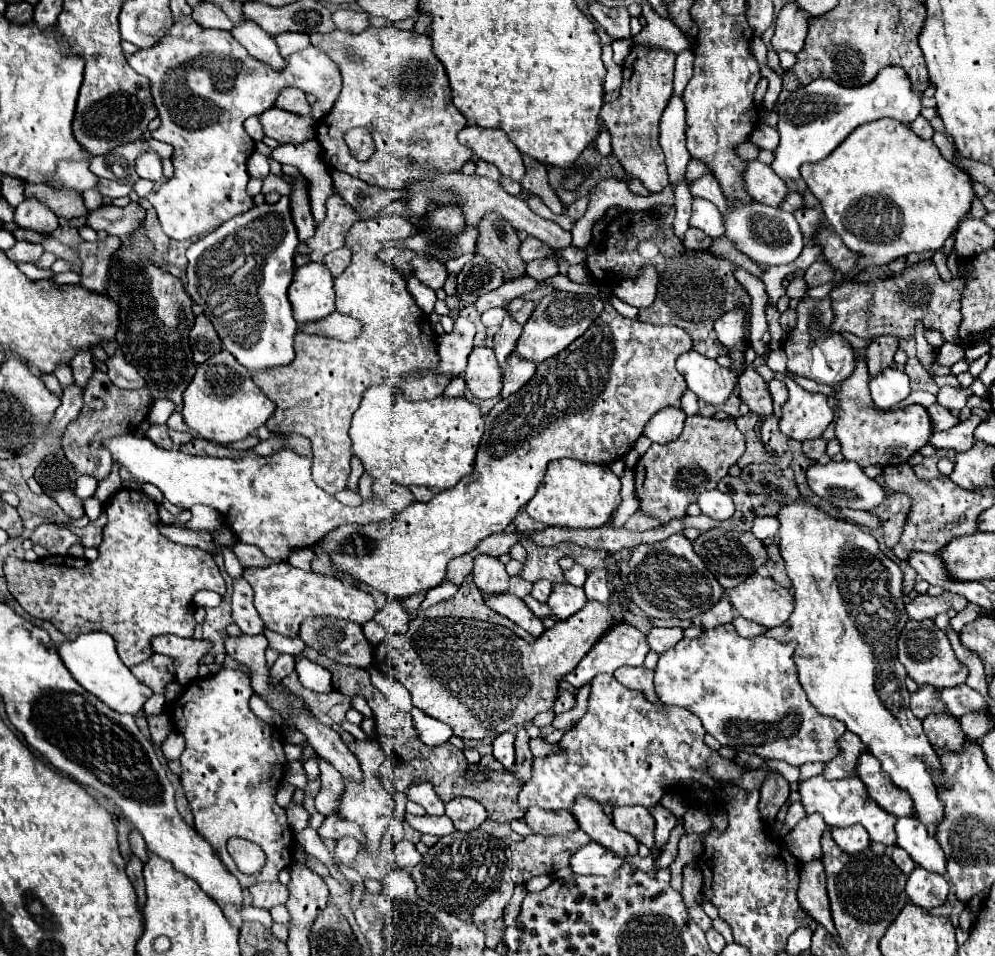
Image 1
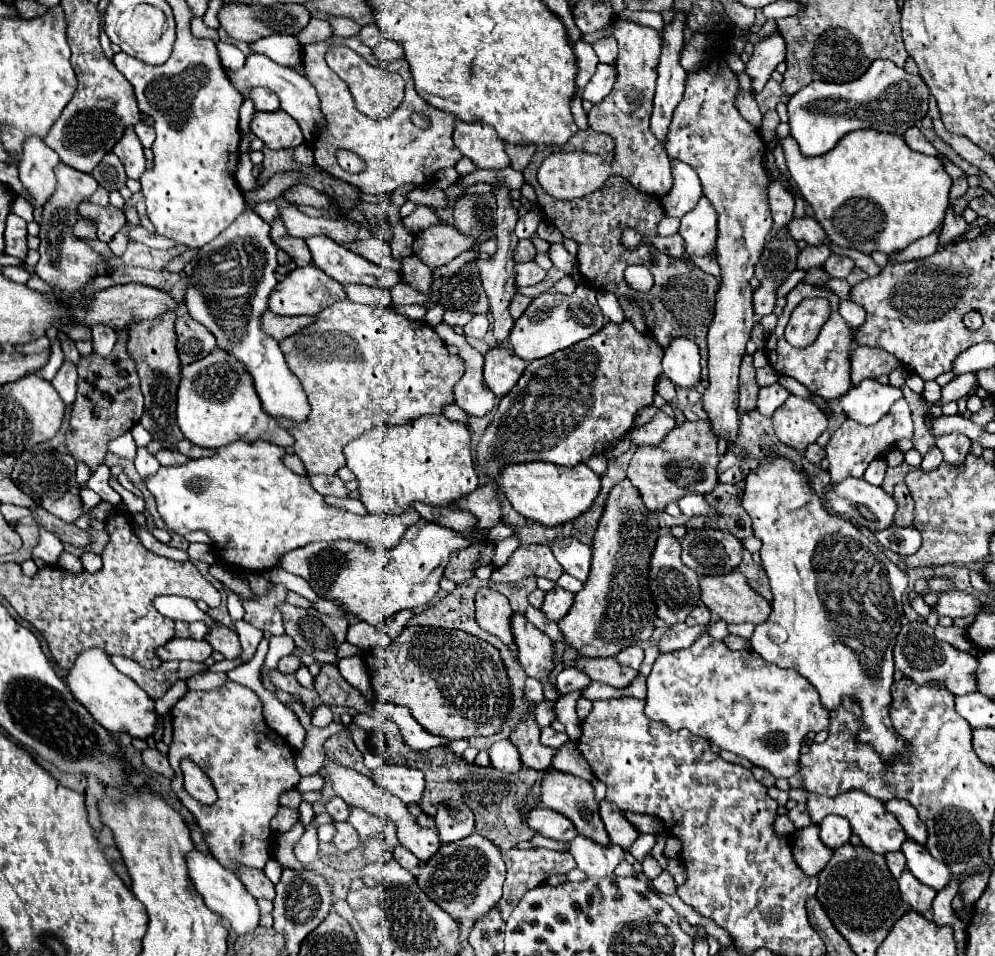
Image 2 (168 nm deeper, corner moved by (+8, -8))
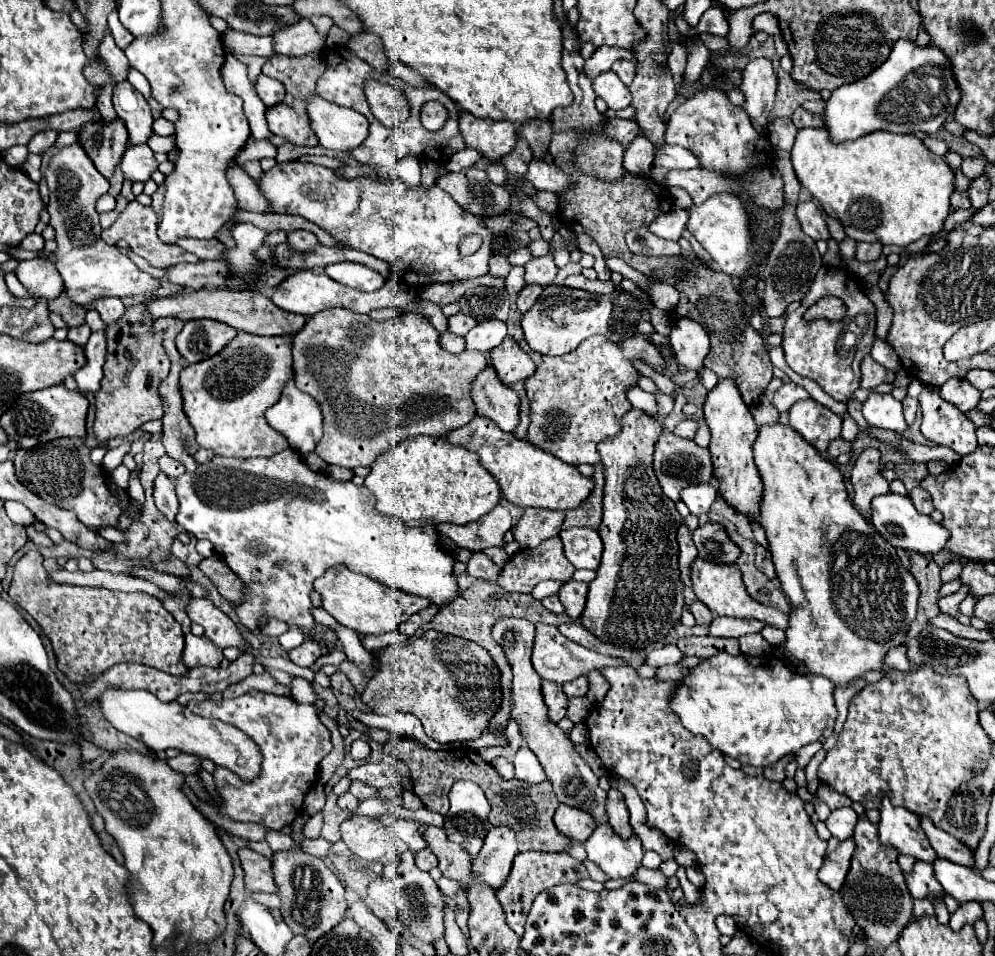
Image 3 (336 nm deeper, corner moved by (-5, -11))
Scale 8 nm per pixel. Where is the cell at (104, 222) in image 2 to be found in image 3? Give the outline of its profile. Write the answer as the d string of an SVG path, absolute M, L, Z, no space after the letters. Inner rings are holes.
M138 200L130 202L128 208L118 216L118 220L102 230L102 238L108 242L108 244L116 244L116 240L126 240L130 250L138 256L142 256L150 266L154 268L166 268L168 264L178 264L178 262L198 262L200 258L196 254L190 254L178 246L170 246L170 244L164 244L158 236L156 236L156 228L158 228L158 216L156 212L152 210L152 206L142 206Z

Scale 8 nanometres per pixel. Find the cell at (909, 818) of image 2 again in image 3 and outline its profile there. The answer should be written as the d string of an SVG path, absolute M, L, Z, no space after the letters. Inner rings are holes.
M922 818L922 828L932 844L932 848L938 852L940 858L950 860L954 864L966 866L966 868L974 868L974 850L970 850L966 844L962 844L960 840L956 840L954 836L950 836L948 832L936 828L930 820Z

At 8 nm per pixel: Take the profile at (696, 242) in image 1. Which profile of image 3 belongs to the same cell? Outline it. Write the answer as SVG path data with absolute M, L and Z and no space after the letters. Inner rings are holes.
M638 228L628 232L626 244L632 254L642 254L642 256L680 256L682 252L678 242L652 236L648 228Z

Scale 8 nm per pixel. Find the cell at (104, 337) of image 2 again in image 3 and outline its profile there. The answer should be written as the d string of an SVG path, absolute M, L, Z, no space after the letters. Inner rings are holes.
M100 298L94 304L106 324L114 324L124 314L124 304L120 298Z

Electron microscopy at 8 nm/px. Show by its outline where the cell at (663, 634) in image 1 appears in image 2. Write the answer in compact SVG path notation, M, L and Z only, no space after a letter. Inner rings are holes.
M677 623L673 627L667 629L667 633L663 633L663 637L659 639L657 647L659 647L659 653L673 653L677 649L685 649L689 647L699 635L703 635L705 627L697 625L697 627L689 627L685 623Z

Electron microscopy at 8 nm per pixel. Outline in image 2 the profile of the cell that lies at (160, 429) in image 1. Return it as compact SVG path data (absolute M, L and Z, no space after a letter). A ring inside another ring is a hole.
M139 447L139 449L137 449L135 467L137 467L137 473L139 473L141 477L147 477L145 473L155 473L161 465L159 465L159 461L155 459L155 455L147 451L147 447Z

